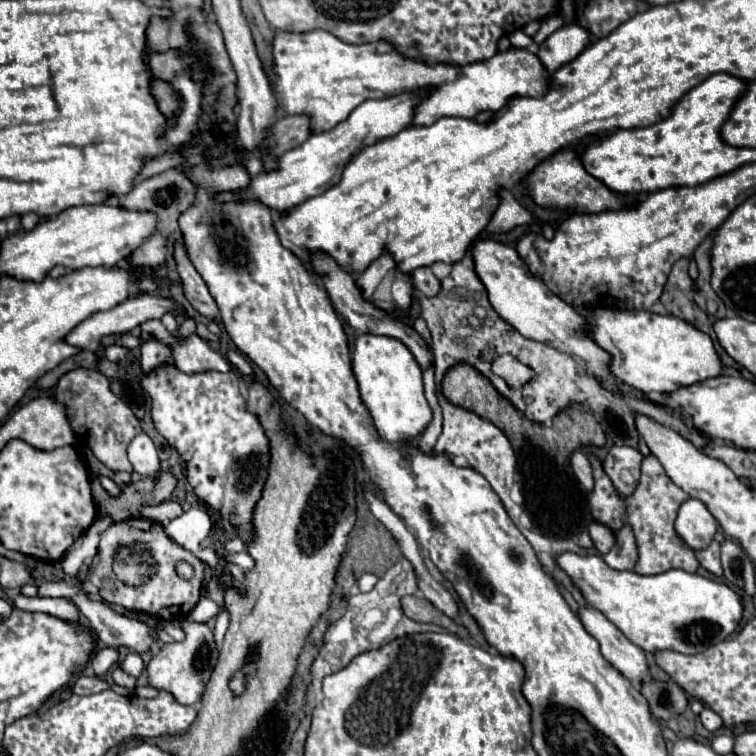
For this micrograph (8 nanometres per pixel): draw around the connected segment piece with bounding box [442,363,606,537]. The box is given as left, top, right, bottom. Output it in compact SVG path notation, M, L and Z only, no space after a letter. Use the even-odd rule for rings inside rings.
M456 363L452 365L444 379L442 379L442 393L452 401L454 405L462 405L466 409L476 411L480 417L492 421L496 427L500 427L506 437L510 439L516 459L518 459L518 473L522 475L522 491L524 491L524 505L532 517L532 521L538 525L538 529L546 535L558 535L558 537L574 537L578 535L580 527L586 527L590 517L588 517L588 507L582 489L576 485L574 475L570 473L570 463L568 455L578 447L578 445L588 445L594 443L602 447L606 443L604 431L600 423L594 419L594 415L582 407L570 405L568 409L560 411L560 415L554 419L554 425L560 425L560 433L556 439L548 437L548 431L544 425L530 421L522 411L518 411L506 397L502 397L496 387L472 365L468 363ZM558 467L562 471L558 471ZM568 487L576 489L568 489Z

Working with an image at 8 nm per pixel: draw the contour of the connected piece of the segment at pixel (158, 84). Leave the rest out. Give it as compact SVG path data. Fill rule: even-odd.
M154 81L154 83L152 83L152 93L154 93L154 97L156 97L156 101L158 101L158 107L160 107L160 111L162 111L164 115L172 117L172 115L178 113L180 101L178 101L174 89L172 89L168 83L164 83L164 81Z

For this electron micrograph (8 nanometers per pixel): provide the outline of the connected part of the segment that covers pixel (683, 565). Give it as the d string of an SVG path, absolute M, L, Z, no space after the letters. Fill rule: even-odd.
M590 453L588 459L592 465L592 475L594 475L594 489L588 493L592 517L598 523L610 527L614 533L618 533L620 527L624 527L624 525L632 527L634 537L636 537L636 547L638 547L638 561L636 561L634 571L638 575L656 575L656 573L664 573L668 569L684 569L688 573L696 573L698 561L694 557L694 551L684 547L678 541L678 535L674 531L674 521L676 521L678 509L688 499L688 493L684 493L664 473L664 467L660 465L660 461L652 453L648 457L644 457L642 475L636 485L636 491L628 497L622 497L616 491L616 487L612 485L612 481L608 479L608 475L604 475L600 459L594 453Z

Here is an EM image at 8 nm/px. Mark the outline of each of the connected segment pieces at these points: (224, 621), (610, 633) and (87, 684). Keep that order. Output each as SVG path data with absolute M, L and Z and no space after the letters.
M224 609L216 617L215 629L213 633L214 633L214 639L217 645L222 643L229 625L229 621L230 621L230 615L226 609Z
M582 607L578 609L578 617L584 629L600 643L606 661L610 661L626 679L636 685L650 677L644 651L628 641L626 635L620 635L620 629L614 623L608 623L600 611L594 607Z
M80 675L72 685L72 691L76 695L92 695L92 693L100 693L105 690L106 681L98 677L86 677L86 675Z

